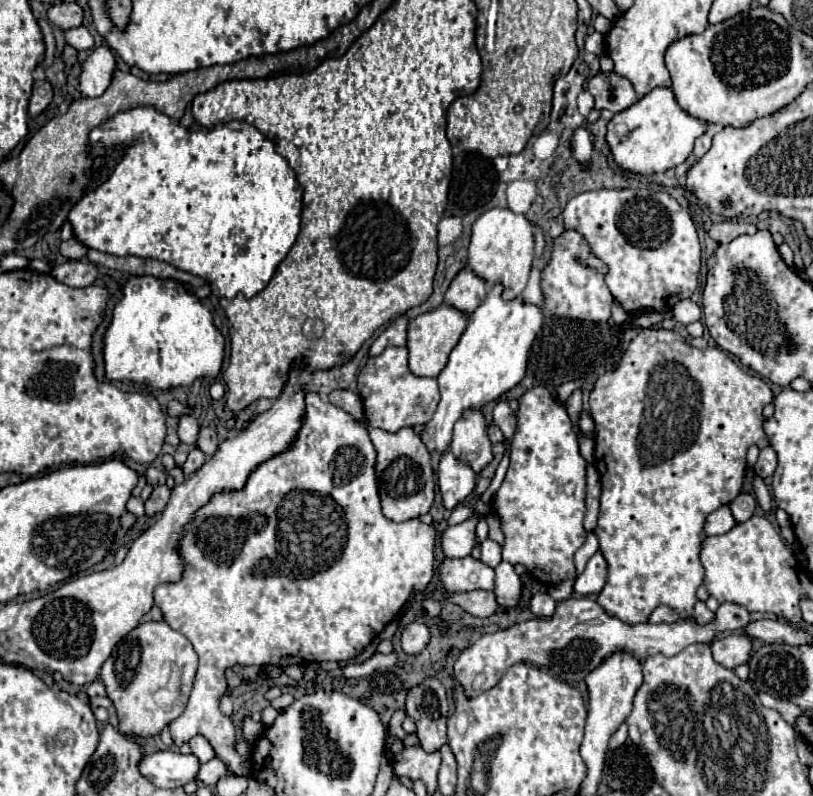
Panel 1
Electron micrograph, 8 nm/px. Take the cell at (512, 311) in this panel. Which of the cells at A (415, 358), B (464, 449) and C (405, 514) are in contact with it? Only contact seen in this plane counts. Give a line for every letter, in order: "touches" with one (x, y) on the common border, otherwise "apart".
A: touches (453, 347)
B: touches (458, 420)
C: touches (424, 443)

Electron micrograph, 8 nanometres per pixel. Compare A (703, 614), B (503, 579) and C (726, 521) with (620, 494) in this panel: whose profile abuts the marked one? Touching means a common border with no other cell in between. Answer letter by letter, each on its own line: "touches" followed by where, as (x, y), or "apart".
A: touches (693, 608)
B: apart
C: touches (709, 514)

